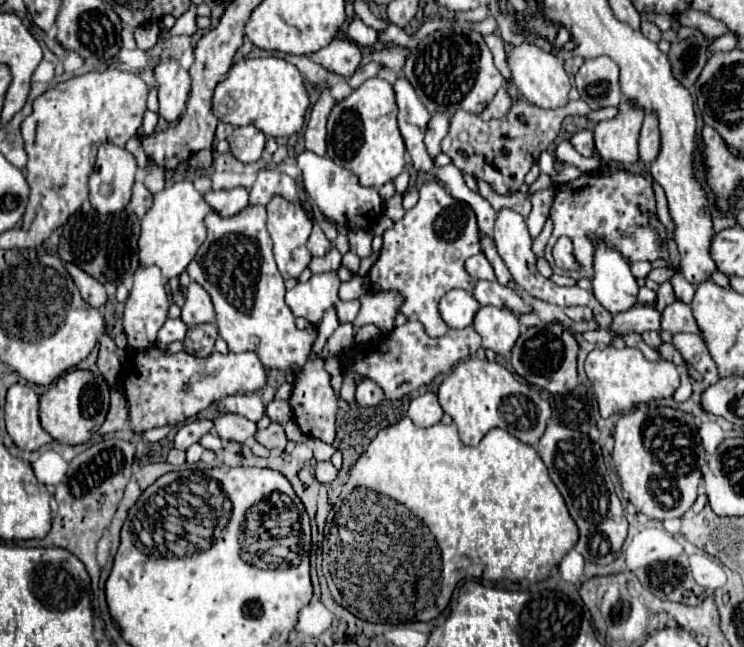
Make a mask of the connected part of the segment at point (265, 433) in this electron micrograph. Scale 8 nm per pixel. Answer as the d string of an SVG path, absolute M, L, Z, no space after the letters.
M272 422L266 430L258 430L256 440L258 440L262 446L266 446L268 450L278 448L280 452L286 448L286 442L288 442L288 438L286 438L286 434L284 434L284 426L280 426L280 424L276 424L276 422Z

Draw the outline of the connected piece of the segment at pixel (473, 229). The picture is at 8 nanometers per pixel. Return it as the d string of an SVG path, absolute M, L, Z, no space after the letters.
M426 182L420 188L418 204L408 210L392 230L384 232L382 254L372 266L368 278L374 290L402 292L404 306L400 312L404 312L408 320L422 322L426 326L426 334L438 338L448 330L438 310L440 298L454 288L468 292L474 290L476 280L464 270L464 262L478 252L478 224L472 208L466 202L452 198L442 184Z

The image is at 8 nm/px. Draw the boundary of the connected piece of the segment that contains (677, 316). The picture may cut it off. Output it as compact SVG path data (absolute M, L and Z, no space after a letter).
M674 302L670 306L666 306L666 310L662 312L662 330L670 332L670 334L680 334L680 332L690 332L702 338L702 332L692 316L692 310L688 304L684 302Z

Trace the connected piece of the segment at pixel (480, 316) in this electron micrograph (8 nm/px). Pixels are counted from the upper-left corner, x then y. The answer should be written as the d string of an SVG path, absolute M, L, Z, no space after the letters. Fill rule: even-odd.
M496 306L480 308L474 318L474 328L482 336L482 348L490 348L496 354L508 354L520 336L518 316Z

